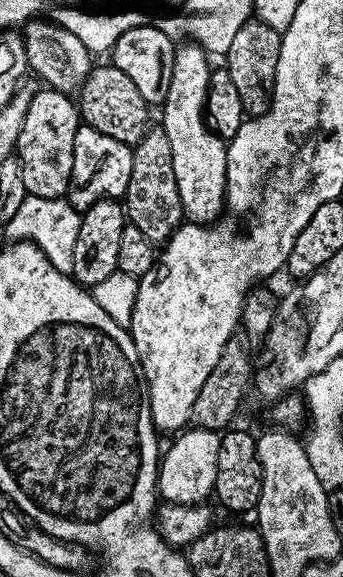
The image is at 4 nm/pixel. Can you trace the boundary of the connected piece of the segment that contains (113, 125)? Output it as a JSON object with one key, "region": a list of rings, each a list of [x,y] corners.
{"region":[[[111,65],[93,66],[78,92],[78,110],[81,120],[87,126],[98,129],[98,133],[106,133],[106,137],[114,137],[114,141],[122,141],[131,148],[142,141],[150,126],[150,104],[142,97],[142,93],[138,93],[134,81],[130,81],[122,69]]]}

